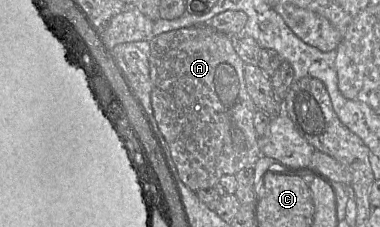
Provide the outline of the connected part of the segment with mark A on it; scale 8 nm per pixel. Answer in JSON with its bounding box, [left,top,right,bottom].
[149,23,262,193]

